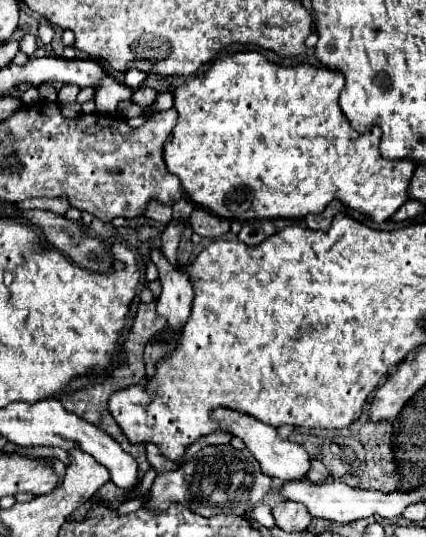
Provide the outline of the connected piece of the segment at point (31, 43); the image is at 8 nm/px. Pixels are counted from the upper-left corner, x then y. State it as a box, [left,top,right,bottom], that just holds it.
[19,33,39,57]

